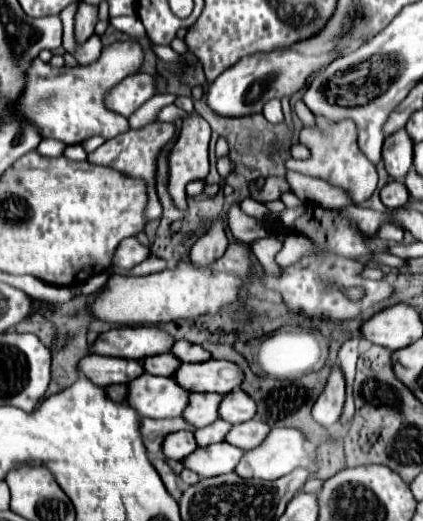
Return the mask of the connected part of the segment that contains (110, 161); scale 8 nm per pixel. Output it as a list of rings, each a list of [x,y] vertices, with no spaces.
[[[155,121],[155,123],[145,125],[143,129],[127,131],[127,133],[121,133],[113,139],[105,141],[99,149],[89,153],[89,157],[87,157],[87,161],[95,163],[95,165],[105,165],[105,167],[111,167],[111,169],[127,175],[127,177],[135,177],[135,179],[145,181],[145,185],[147,185],[147,207],[145,207],[147,221],[161,217],[161,203],[159,203],[157,193],[155,193],[155,157],[157,157],[159,149],[173,137],[173,133],[175,133],[173,123]]]

